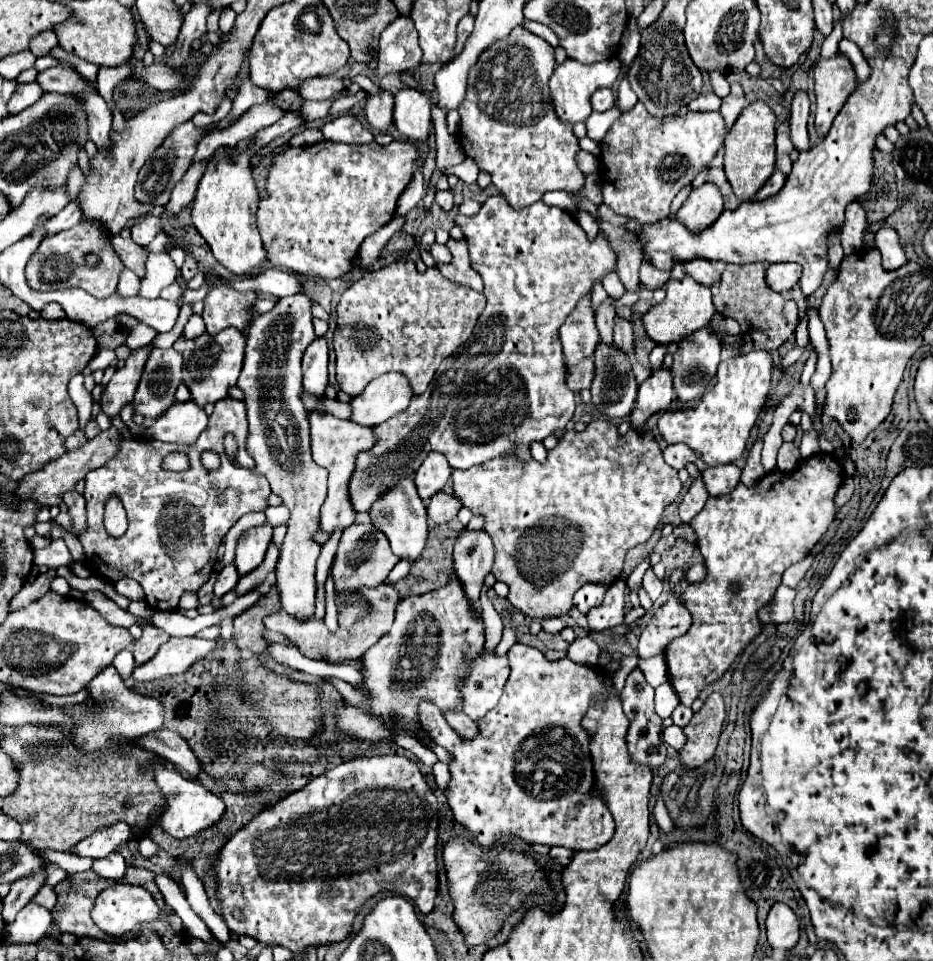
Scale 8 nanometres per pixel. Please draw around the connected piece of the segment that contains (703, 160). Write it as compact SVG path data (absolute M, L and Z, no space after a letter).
M637 102L631 112L621 114L599 142L603 202L615 214L627 216L637 224L669 216L675 194L685 184L691 184L703 166L711 164L725 134L727 128L719 112L687 112L685 116L669 114L657 118L647 112L643 102Z

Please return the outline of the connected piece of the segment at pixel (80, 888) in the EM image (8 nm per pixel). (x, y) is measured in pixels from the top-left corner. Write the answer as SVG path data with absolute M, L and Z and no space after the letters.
M93 870L69 874L67 880L59 882L55 886L57 904L51 910L53 924L57 926L57 930L59 932L71 932L75 936L89 936L89 938L115 942L115 938L101 932L89 916L95 896L103 888L107 888L109 884L111 884L109 880L97 878L97 874Z

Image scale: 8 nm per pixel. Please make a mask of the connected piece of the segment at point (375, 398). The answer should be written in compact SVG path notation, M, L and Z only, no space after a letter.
M387 372L367 384L367 388L349 400L351 422L375 426L403 412L409 406L413 392L401 372Z

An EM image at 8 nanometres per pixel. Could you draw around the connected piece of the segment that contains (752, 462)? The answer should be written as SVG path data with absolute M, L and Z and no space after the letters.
M757 440L757 442L753 444L753 448L751 448L751 452L749 452L749 458L747 458L747 464L745 464L745 468L741 470L741 482L743 482L747 488L753 488L753 486L767 474L765 468L763 468L763 464L761 464L761 446L763 446L761 440Z

